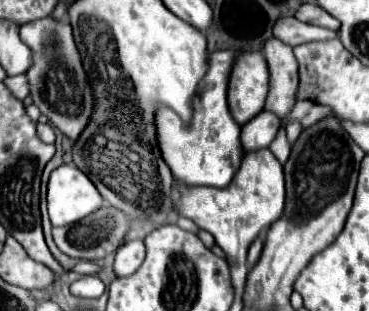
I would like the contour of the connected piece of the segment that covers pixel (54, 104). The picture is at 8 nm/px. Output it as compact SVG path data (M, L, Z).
M49 16L43 20L35 20L31 24L23 24L19 36L33 50L35 62L27 72L33 102L39 106L39 110L49 118L49 122L55 128L59 128L71 140L77 140L77 136L83 132L83 128L89 122L93 108L93 94L85 78L85 70L81 66L77 46L73 42L71 26L67 22L55 22Z

